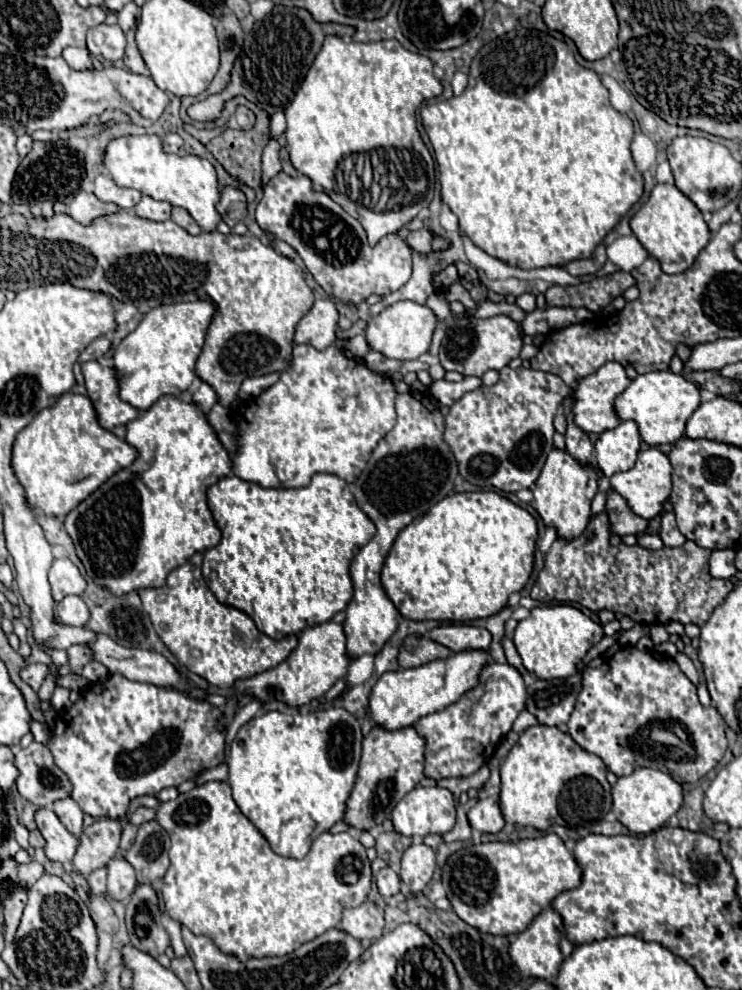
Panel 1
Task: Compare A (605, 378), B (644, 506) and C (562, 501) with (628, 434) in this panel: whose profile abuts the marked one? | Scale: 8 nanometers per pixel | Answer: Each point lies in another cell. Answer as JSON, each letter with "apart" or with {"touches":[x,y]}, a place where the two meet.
{"A":{"touches":[610,428]},"B":{"touches":[629,469]},"C":{"touches":[597,469]}}

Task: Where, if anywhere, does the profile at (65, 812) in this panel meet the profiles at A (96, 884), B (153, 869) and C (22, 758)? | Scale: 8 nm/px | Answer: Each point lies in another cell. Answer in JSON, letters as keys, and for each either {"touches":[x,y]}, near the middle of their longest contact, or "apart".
{"A":"apart","B":"apart","C":{"touches":[59,798]}}

